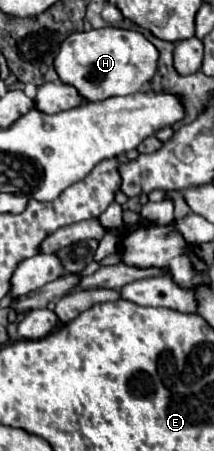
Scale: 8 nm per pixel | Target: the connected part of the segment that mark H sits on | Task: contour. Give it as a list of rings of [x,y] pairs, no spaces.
[[[102,27],[82,33],[72,33],[54,59],[54,69],[62,83],[74,85],[86,101],[102,101],[114,95],[138,93],[156,73],[158,51],[140,33]]]

